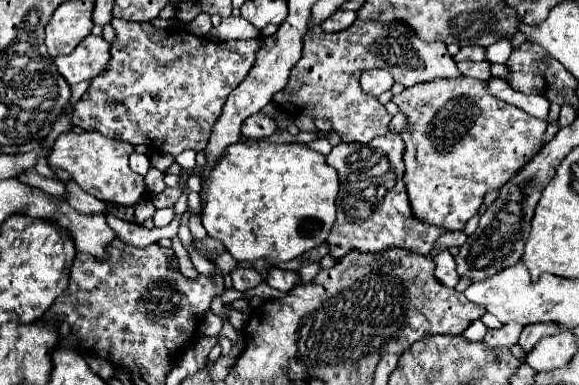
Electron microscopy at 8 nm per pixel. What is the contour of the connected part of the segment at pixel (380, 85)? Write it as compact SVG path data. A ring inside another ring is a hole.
M365 70L361 74L361 88L371 96L381 96L383 92L391 90L393 84L393 76L389 76L389 72L385 70Z

